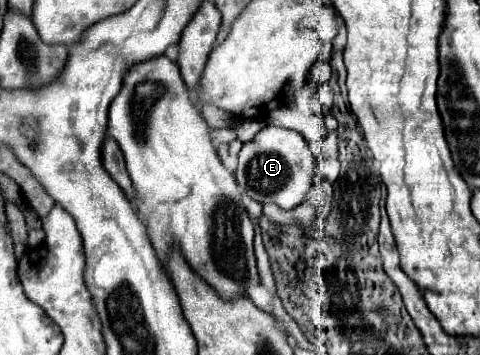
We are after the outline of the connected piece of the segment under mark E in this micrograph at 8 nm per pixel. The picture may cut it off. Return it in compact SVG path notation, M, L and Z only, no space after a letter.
M266 126L250 142L242 146L236 180L240 186L244 186L246 194L256 202L260 204L272 202L284 210L290 210L304 202L306 194L312 190L314 174L316 162L310 144L294 130Z

